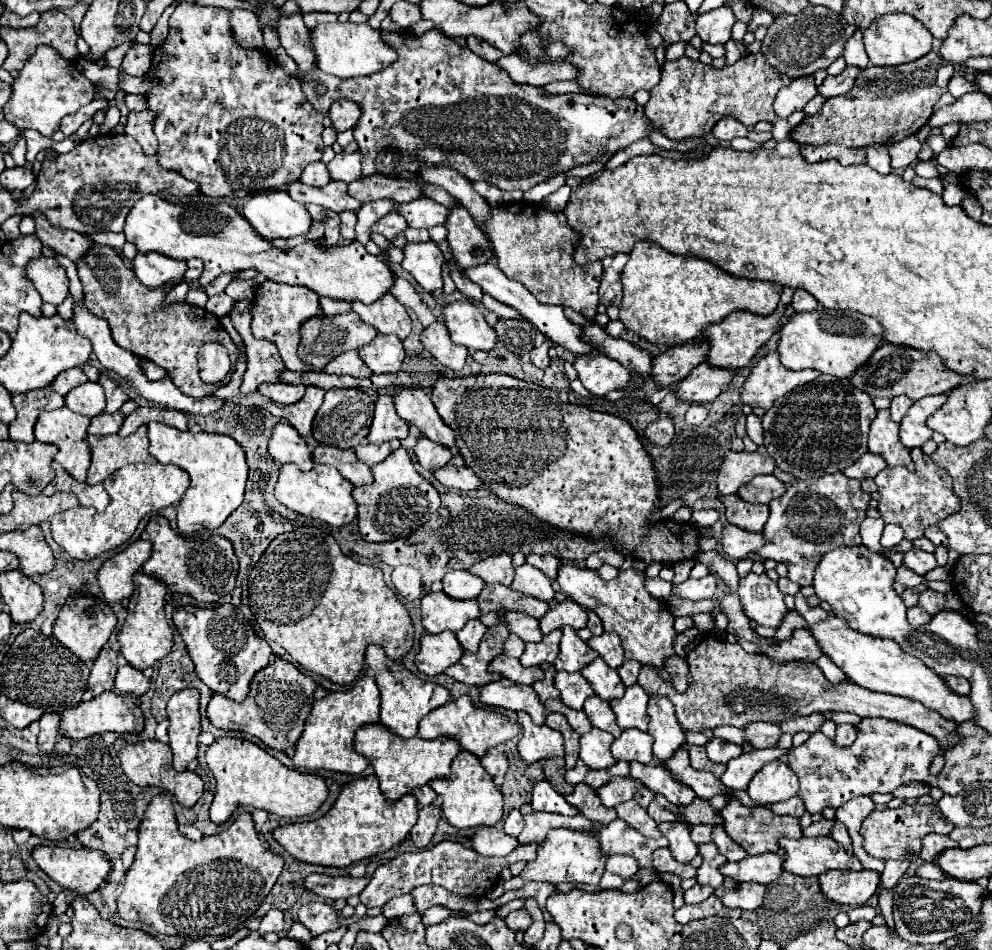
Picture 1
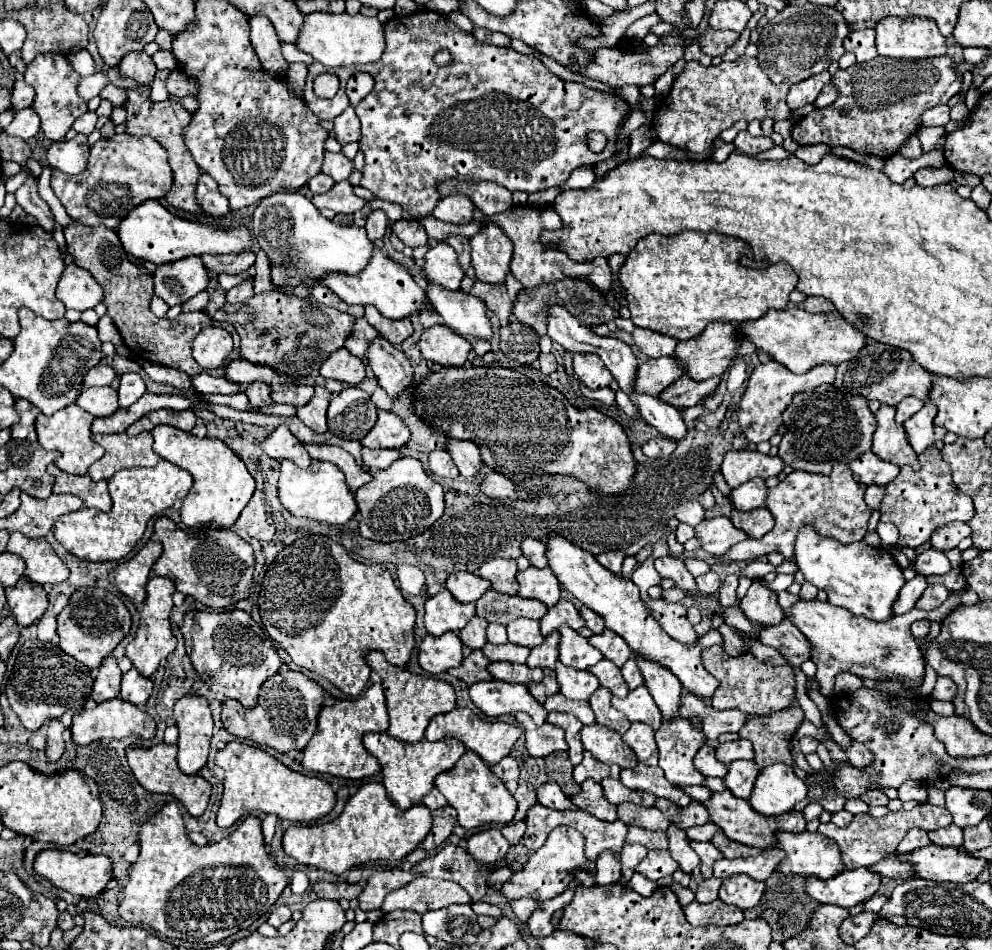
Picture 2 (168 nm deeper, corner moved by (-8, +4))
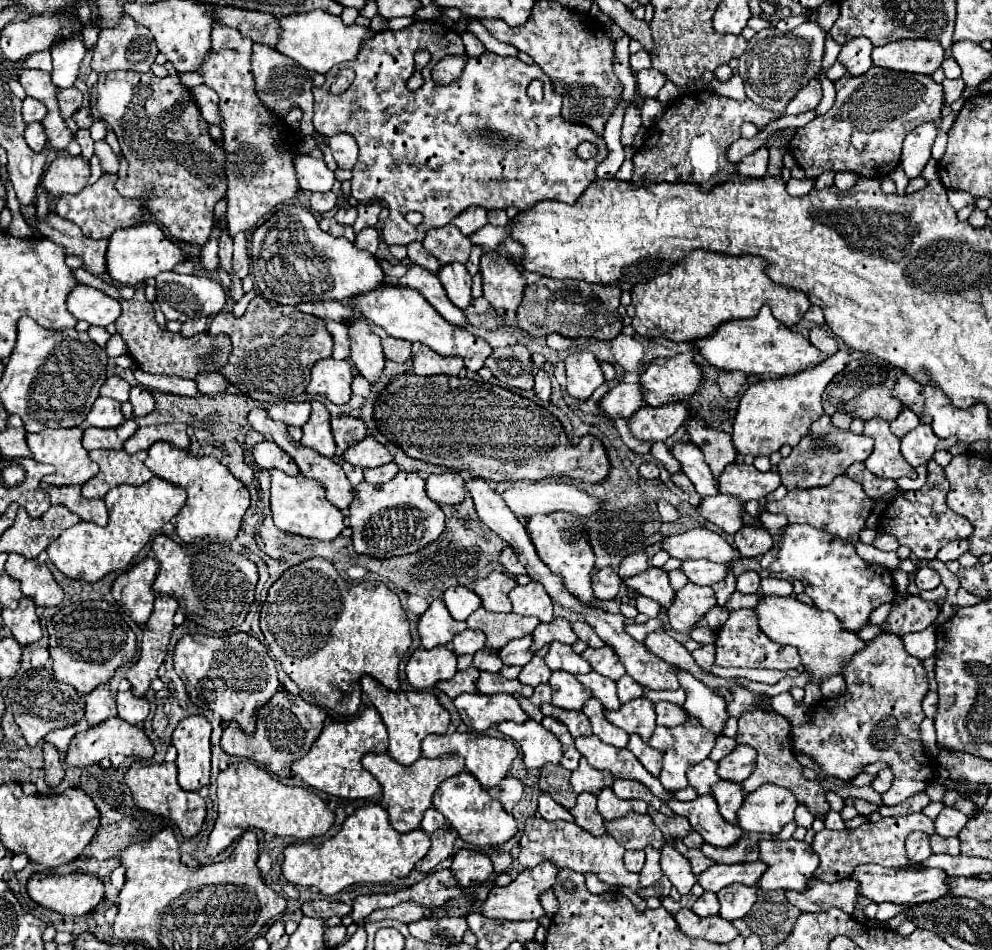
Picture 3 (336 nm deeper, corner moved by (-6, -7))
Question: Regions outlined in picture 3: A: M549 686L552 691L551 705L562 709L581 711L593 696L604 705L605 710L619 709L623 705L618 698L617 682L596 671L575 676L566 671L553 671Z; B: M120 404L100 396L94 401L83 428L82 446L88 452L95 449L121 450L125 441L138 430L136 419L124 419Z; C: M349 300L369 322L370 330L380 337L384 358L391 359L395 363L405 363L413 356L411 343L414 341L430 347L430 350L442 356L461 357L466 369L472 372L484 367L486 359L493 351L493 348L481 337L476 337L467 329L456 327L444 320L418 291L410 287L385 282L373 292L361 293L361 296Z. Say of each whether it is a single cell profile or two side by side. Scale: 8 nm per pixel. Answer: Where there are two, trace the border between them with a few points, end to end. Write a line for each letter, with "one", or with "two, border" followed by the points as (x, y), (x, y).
A: two, border (575, 675), (584, 686), (592, 696)
B: two, border (124, 420), (116, 426), (108, 428), (86, 426)
C: two, border (369, 323), (377, 324), (391, 336), (411, 342)

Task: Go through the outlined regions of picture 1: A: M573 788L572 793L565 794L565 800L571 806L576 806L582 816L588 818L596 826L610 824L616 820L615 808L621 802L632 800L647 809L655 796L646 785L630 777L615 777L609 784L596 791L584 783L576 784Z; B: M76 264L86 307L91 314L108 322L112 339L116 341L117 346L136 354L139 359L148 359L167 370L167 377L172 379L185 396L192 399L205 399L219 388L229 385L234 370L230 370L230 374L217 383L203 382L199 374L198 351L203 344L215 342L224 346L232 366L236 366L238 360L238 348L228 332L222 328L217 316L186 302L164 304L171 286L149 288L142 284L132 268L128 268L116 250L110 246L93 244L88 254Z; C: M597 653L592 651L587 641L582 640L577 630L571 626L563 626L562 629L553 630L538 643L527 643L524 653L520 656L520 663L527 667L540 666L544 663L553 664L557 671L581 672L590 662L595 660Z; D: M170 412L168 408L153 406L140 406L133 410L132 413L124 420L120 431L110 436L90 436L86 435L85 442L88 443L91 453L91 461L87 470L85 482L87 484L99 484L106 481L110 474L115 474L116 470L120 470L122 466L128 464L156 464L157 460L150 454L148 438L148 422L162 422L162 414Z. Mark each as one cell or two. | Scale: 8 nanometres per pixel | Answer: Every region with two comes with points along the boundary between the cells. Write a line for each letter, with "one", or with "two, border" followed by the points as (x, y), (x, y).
A: two, border (595, 791), (605, 805), (614, 809)
B: one
C: two, border (561, 629), (559, 649), (553, 663)
D: two, border (146, 425), (140, 425), (125, 436), (117, 434)

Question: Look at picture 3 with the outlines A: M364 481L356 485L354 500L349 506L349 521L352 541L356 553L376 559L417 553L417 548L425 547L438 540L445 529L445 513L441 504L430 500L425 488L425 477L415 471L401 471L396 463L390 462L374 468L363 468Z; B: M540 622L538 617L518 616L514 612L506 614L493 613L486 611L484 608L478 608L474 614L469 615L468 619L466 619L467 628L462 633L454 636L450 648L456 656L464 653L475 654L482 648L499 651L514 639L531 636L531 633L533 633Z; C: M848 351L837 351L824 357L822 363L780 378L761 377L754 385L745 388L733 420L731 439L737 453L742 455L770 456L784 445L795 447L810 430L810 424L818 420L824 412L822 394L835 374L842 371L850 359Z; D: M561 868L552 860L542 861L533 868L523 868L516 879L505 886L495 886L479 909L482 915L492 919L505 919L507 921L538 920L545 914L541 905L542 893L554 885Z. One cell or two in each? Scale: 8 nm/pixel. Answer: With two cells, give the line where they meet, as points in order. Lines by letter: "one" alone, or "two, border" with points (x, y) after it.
A: two, border (400, 469), (386, 482), (376, 484), (365, 481)
B: two, border (467, 628), (478, 629), (483, 633), (485, 647)
C: one
D: one

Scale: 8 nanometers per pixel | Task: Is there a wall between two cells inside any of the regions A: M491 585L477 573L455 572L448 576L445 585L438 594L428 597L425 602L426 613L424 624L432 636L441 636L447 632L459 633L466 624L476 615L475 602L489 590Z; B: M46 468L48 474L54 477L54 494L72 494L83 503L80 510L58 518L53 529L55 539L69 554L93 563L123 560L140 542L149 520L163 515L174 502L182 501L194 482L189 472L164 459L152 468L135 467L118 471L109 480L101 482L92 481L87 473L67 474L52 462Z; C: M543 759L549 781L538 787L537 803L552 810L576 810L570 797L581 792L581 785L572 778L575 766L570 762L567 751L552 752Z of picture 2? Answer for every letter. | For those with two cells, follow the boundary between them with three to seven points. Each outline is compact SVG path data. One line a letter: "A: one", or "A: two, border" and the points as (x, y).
A: two, border (445, 586), (458, 601), (474, 603)
B: two, border (107, 481), (111, 508), (102, 511), (83, 507)
C: two, border (549, 781), (553, 781), (569, 797)

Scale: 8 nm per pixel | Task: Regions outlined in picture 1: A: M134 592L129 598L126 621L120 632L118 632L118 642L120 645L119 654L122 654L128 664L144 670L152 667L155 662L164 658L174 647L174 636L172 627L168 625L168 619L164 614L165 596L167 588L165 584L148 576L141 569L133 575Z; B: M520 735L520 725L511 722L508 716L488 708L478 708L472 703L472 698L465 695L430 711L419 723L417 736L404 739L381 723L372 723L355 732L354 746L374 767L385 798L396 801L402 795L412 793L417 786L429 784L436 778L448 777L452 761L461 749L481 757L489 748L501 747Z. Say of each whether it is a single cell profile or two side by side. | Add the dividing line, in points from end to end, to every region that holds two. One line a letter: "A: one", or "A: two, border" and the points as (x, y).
A: one
B: two, border (417, 736), (426, 739), (440, 736), (453, 737), (460, 744), (461, 748)

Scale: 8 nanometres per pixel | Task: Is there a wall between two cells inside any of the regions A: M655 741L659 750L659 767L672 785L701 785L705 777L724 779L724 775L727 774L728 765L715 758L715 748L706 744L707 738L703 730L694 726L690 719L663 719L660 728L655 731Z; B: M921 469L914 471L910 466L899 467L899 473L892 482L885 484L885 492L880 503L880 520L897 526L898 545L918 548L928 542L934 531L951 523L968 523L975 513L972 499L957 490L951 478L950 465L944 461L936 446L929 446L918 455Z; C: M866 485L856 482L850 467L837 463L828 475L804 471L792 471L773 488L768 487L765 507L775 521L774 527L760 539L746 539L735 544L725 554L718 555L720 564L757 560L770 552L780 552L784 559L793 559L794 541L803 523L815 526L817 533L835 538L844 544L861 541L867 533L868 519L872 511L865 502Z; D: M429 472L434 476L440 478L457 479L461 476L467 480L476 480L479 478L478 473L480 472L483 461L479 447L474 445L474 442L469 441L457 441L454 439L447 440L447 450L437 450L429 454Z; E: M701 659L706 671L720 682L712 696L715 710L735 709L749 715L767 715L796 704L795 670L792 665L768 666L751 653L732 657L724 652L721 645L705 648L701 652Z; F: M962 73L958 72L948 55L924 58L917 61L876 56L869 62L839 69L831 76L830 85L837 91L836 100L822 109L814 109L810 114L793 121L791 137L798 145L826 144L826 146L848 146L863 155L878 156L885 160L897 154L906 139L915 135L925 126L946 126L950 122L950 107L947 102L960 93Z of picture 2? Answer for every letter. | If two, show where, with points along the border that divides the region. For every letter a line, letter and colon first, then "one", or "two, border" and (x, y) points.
A: two, border (706, 744), (693, 756), (692, 761), (693, 766), (704, 777)
B: one
C: one
D: two, border (447, 450), (454, 463), (460, 475)
E: one
F: two, border (946, 104), (939, 103), (926, 109), (919, 116), (920, 120), (916, 127), (917, 129)

